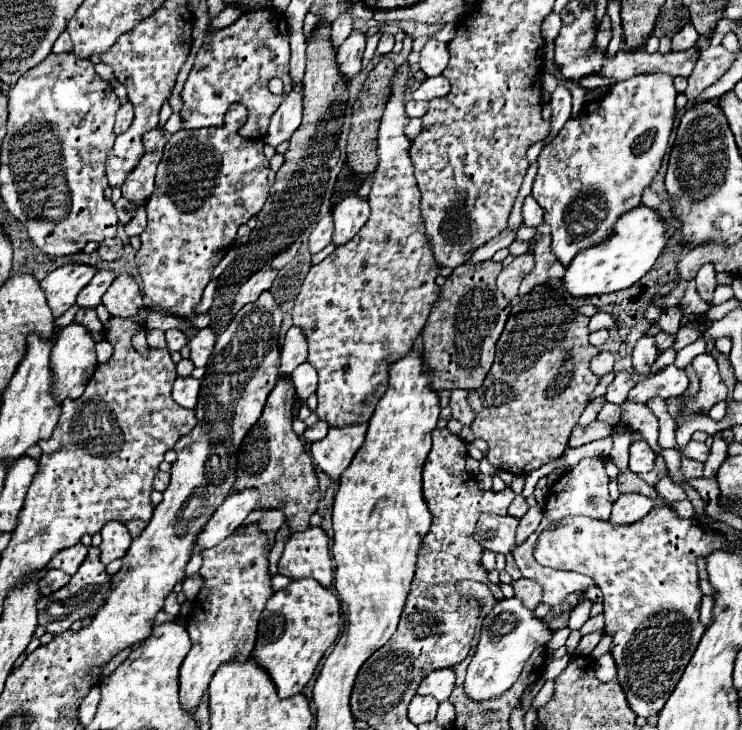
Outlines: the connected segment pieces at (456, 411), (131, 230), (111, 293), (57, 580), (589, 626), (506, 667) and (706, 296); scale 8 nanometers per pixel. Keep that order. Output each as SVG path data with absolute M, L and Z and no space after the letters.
M455 389L451 391L451 413L453 413L453 419L457 419L463 427L471 427L473 419L475 419L475 413L471 409L471 405L467 403L467 391L463 389Z
M139 207L137 213L135 213L135 217L131 219L131 223L127 223L125 233L127 233L129 237L135 237L135 235L141 235L143 229L145 229L145 209Z
M121 273L103 295L103 305L113 317L135 317L145 305L135 277L131 277L129 273Z
M51 569L47 575L45 575L45 579L41 581L41 593L43 595L51 595L51 593L55 593L57 589L61 589L61 587L65 587L67 583L69 583L69 575L67 573L63 573L63 571L57 571L57 569Z
M601 613L594 617L590 617L579 631L582 634L582 636L584 636L597 630L603 630L603 628L604 615Z
M515 597L501 599L483 621L477 653L471 659L471 665L467 669L467 679L465 679L467 695L475 701L481 701L481 699L493 699L505 693L517 681L517 675L521 673L531 653L537 647L547 645L551 637L553 637L553 631L545 625L545 621L535 617L535 613L529 611L519 599Z
M703 265L703 267L699 269L697 277L695 277L695 283L697 283L697 291L699 291L701 299L711 305L711 301L713 301L713 291L715 291L715 287L717 287L713 265Z

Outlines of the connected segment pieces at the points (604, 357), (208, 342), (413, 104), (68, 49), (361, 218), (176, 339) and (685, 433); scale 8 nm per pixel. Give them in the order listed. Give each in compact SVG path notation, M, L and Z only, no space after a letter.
M601 351L599 355L595 355L593 361L591 361L591 371L597 377L603 377L609 371L613 371L613 353L611 351Z
M201 329L197 331L191 339L189 339L189 349L191 349L191 361L195 367L205 367L209 357L211 357L211 349L215 345L215 333L211 333L211 329Z
M411 99L406 103L405 109L409 117L422 118L427 113L428 106L429 104L426 101L417 102Z
M63 31L59 35L59 39L55 41L53 53L73 53L73 45L71 45L71 39L69 39L69 33L67 31Z
M357 195L345 197L333 209L333 245L341 247L347 241L351 241L367 219L369 219L367 201L359 199Z
M169 329L169 331L165 331L165 335L167 335L169 351L179 351L187 343L187 337L181 329Z
M683 415L679 417L679 429L677 429L677 443L679 445L687 445L689 437L697 431L697 429L715 429L717 431L717 421L713 421L707 415Z

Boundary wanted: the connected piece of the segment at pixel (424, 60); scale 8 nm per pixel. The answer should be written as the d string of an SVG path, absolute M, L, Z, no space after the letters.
M431 39L423 51L421 51L421 59L419 59L419 65L421 65L421 71L427 75L427 77L435 77L435 75L441 75L443 69L447 67L449 63L449 51L447 51L447 45L437 41L437 39Z

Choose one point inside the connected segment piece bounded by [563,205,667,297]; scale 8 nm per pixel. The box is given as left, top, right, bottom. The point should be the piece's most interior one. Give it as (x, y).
(638, 238)

